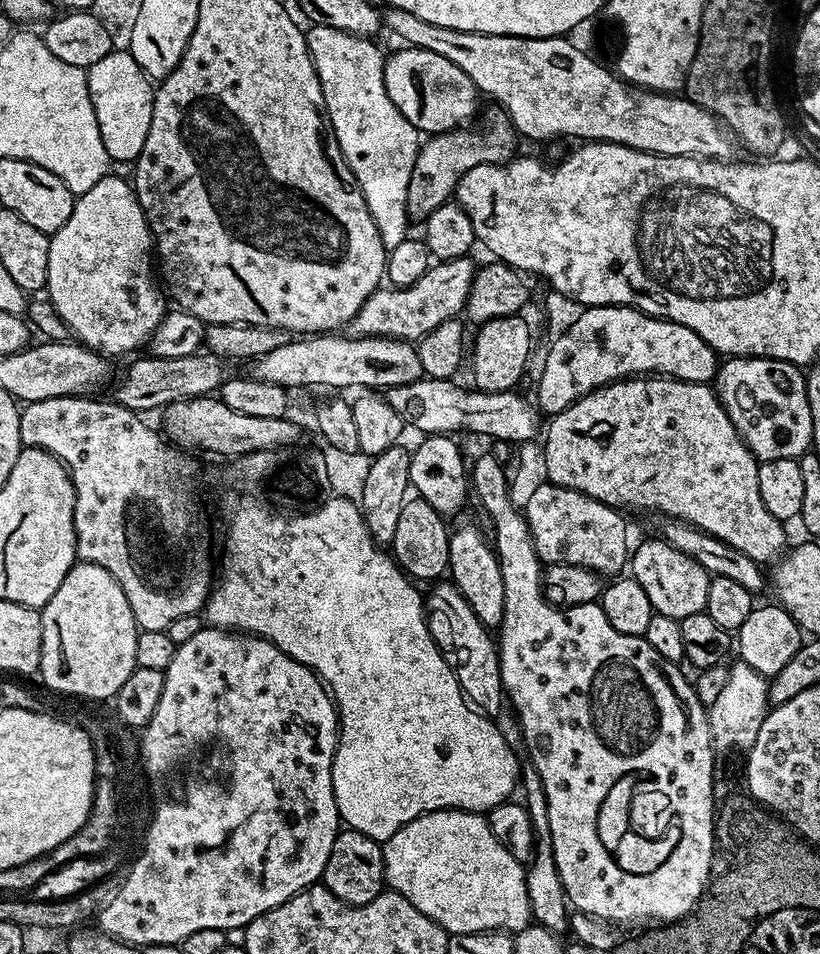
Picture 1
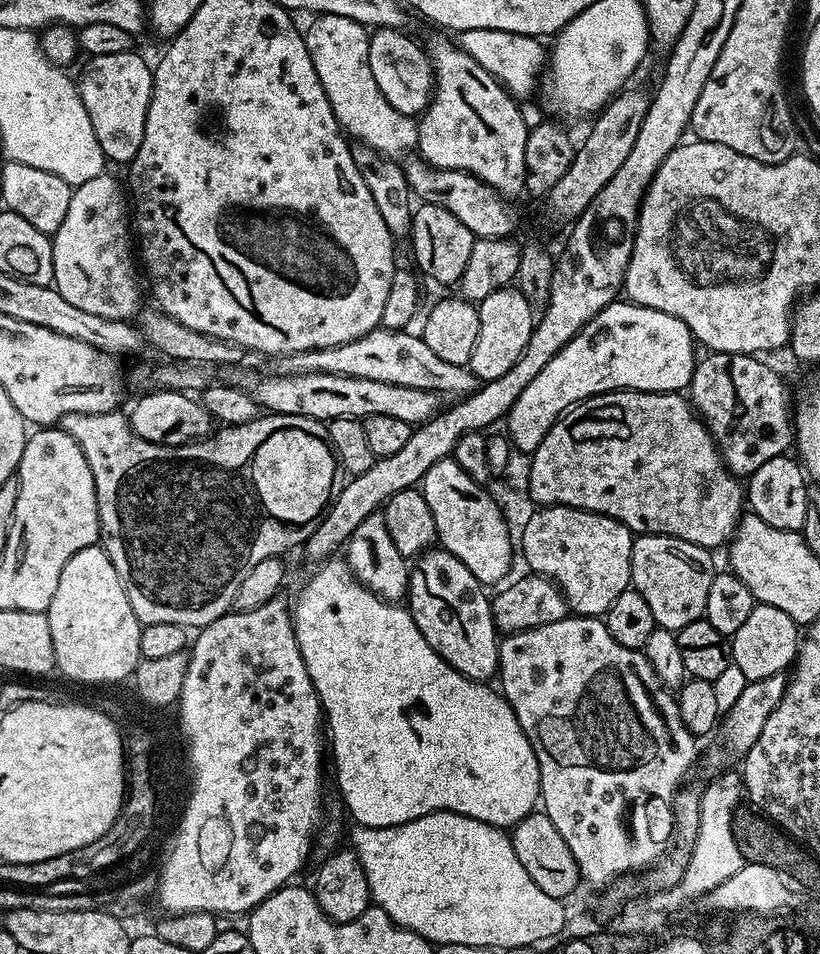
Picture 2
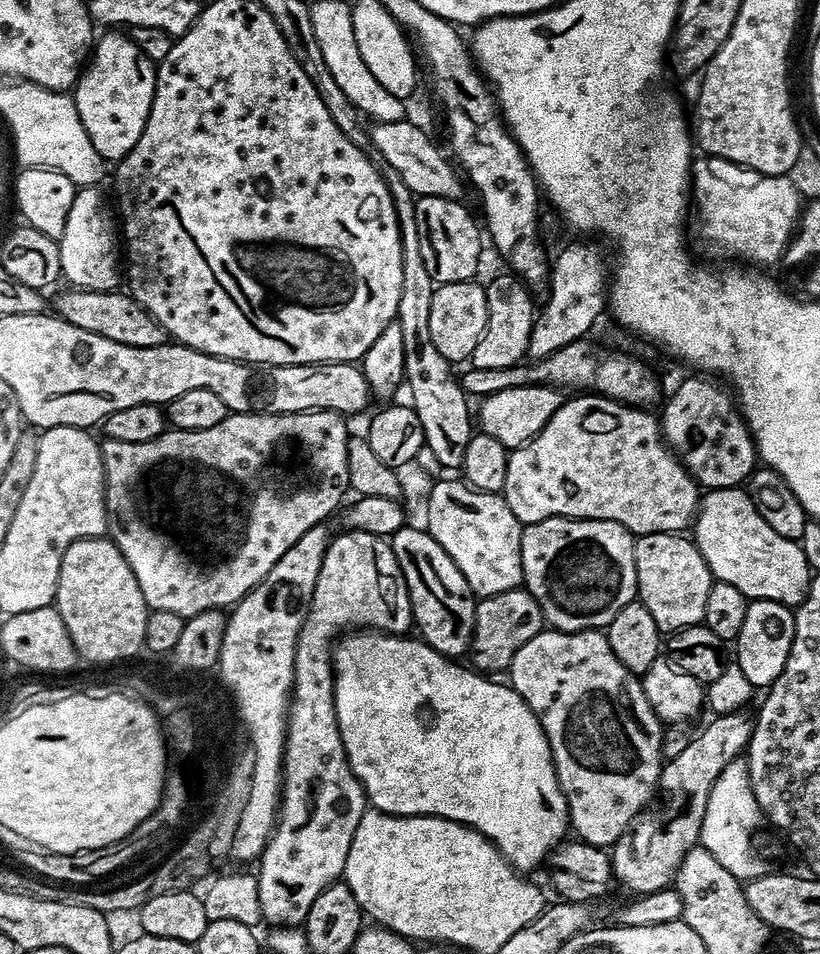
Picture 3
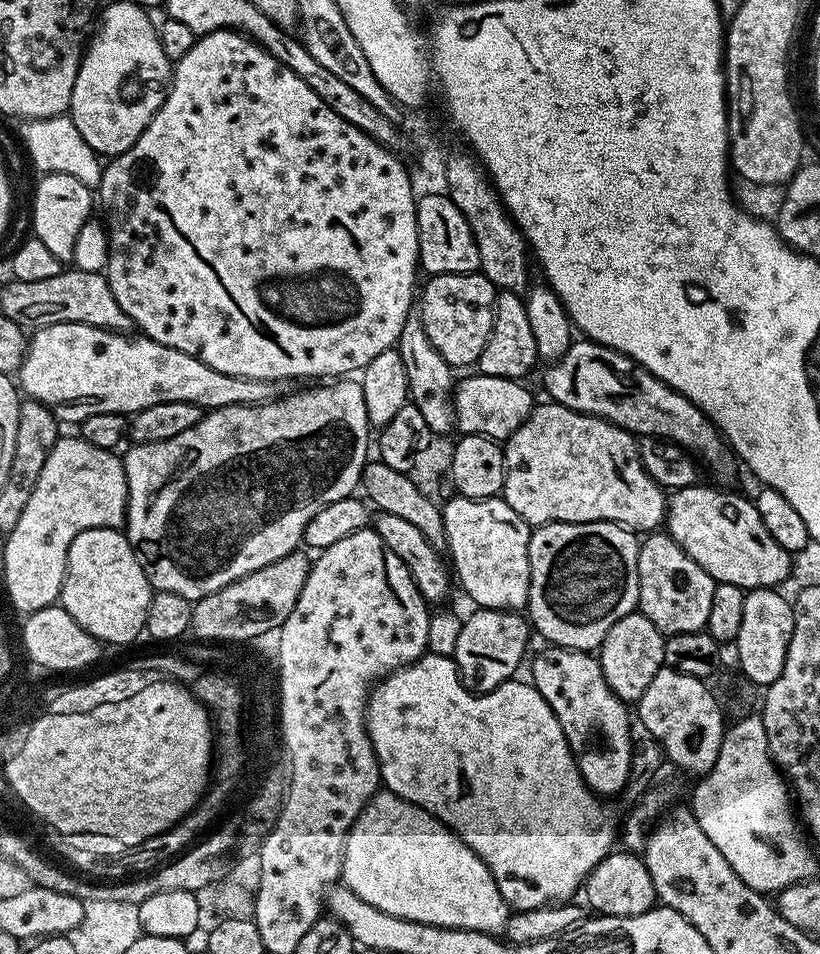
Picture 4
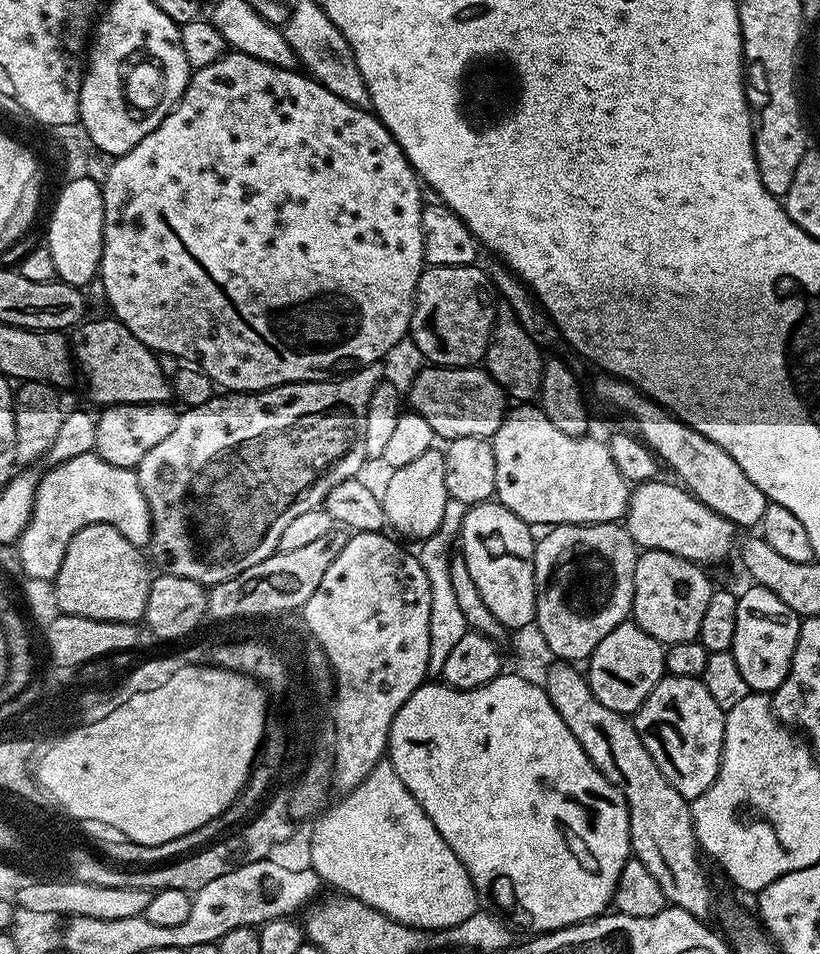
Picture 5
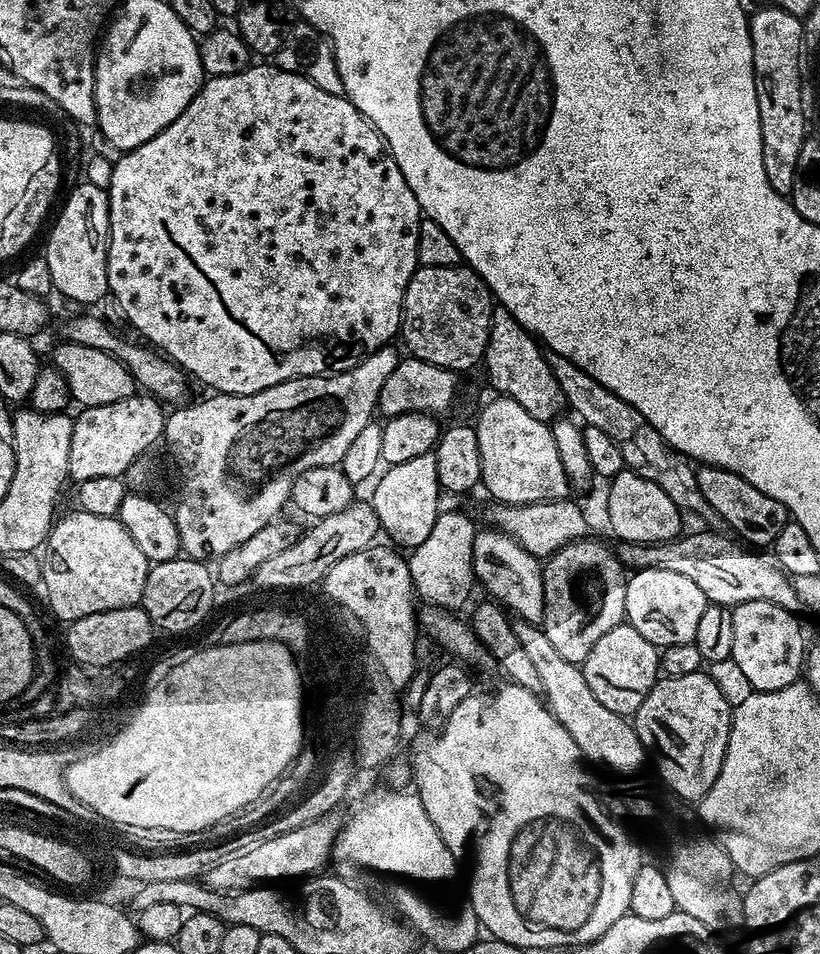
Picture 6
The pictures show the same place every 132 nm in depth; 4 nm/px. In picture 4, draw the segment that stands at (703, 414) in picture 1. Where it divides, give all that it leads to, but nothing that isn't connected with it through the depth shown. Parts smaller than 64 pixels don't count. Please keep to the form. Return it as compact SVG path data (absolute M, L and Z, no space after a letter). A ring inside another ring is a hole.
M555 402L543 403L537 403L533 407L532 413L526 418L526 422L522 422L522 426L518 426L518 430L514 430L514 434L509 436L503 445L506 474L504 475L502 499L530 526L539 526L541 524L585 524L586 522L610 520L613 524L622 524L625 528L635 530L640 534L648 534L659 529L666 520L666 492L665 489L656 485L654 478L650 478L650 474L646 474L646 470L642 466L642 458L638 454L637 437L597 416L587 416Z

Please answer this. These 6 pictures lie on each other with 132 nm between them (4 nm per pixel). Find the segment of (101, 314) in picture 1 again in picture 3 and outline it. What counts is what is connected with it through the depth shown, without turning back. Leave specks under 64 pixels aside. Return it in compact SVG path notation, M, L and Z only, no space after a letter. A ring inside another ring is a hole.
M99 187L80 188L74 202L70 206L70 214L66 222L66 230L62 230L59 238L60 246L60 274L71 287L82 290L98 290L99 292L115 292L121 287L122 278L122 240L118 235L118 220L106 205L100 204L104 196Z

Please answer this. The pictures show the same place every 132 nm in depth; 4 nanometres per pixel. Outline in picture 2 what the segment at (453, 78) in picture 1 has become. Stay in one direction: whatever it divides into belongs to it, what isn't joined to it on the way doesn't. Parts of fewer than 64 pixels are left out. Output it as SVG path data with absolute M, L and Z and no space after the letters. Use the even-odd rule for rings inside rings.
M377 28L369 35L368 49L370 50L370 74L374 74L374 82L378 82L378 90L402 114L413 118L419 117L428 103L432 100L434 77L432 74L432 63L428 60L428 53L423 47L420 48L407 36L407 31L399 28Z

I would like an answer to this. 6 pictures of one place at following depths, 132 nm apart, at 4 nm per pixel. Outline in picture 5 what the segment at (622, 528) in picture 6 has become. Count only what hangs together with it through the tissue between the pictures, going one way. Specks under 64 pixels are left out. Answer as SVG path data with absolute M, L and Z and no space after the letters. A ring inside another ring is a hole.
M657 478L631 489L626 527L637 549L662 550L701 566L716 564L731 552L733 555L738 544L736 525L710 510L710 506L698 502L698 498L694 498L687 488L676 482L671 483L667 484L664 478Z

